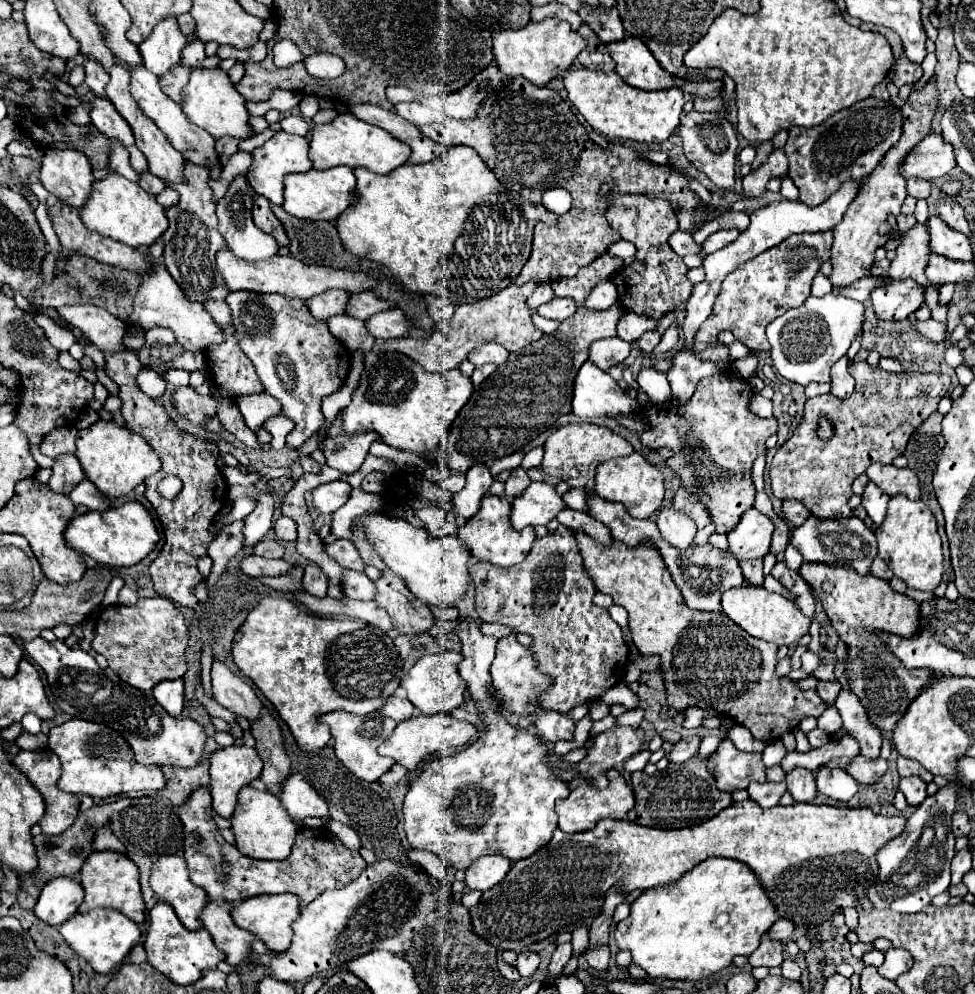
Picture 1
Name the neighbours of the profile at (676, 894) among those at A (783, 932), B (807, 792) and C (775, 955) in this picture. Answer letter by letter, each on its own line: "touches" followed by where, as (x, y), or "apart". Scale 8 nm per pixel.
A: touches (772, 925)
B: apart
C: touches (757, 946)

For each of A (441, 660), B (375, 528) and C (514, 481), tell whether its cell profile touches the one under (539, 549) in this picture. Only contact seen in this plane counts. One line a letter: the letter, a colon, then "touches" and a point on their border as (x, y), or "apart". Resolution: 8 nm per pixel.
A: apart
B: touches (470, 572)
C: apart

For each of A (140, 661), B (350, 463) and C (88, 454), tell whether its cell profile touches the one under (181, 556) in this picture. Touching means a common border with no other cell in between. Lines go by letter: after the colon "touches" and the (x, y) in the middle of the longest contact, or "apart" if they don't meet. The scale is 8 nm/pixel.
A: touches (169, 599)
B: apart
C: touches (151, 449)

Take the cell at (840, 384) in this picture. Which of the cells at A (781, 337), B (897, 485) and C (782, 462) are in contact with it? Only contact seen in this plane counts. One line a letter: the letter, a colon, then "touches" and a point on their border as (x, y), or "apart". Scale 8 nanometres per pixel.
A: touches (833, 365)
B: apart
C: touches (853, 388)

